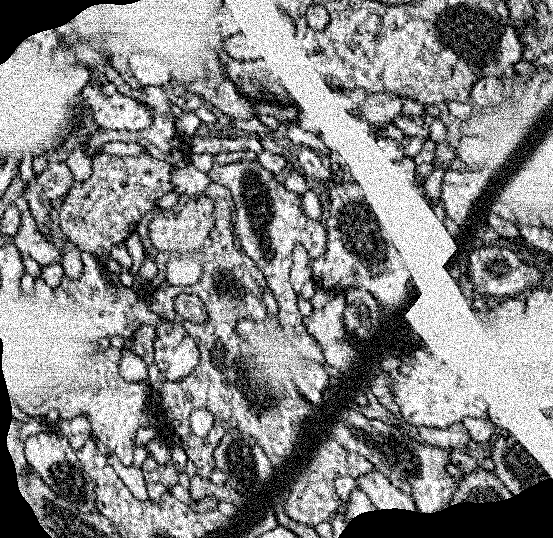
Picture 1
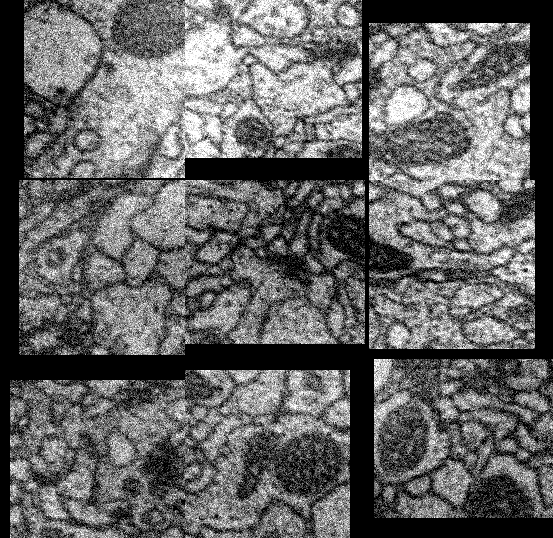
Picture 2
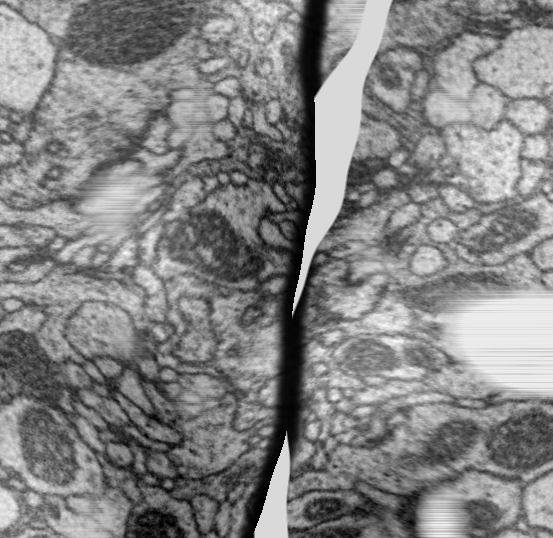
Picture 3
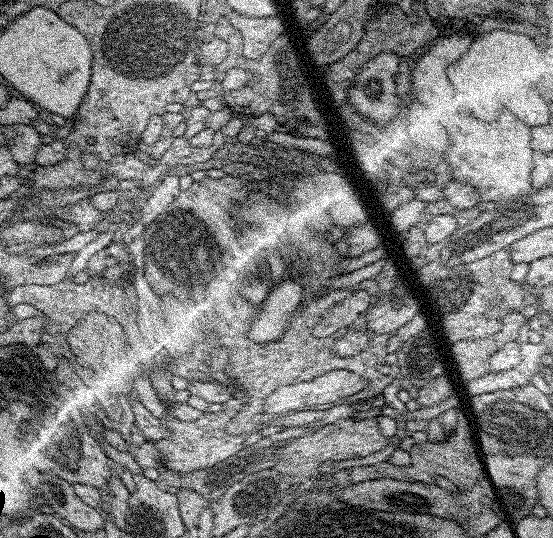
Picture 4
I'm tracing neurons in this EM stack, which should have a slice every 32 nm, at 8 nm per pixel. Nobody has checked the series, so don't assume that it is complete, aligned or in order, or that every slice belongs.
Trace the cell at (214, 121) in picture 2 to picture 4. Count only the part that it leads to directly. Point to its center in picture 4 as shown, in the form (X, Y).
(205, 528)

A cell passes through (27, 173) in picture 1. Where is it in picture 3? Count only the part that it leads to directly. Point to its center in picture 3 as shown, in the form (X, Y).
(89, 434)

